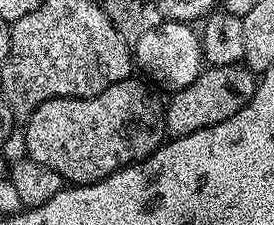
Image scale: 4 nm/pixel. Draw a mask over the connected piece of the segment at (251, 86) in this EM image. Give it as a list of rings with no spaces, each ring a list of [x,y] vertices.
[[[242,64],[213,65],[204,68],[189,87],[172,92],[171,102],[165,105],[167,132],[171,137],[188,137],[193,131],[212,129],[217,123],[225,123],[229,115],[237,115],[253,99],[257,88],[256,74]]]

